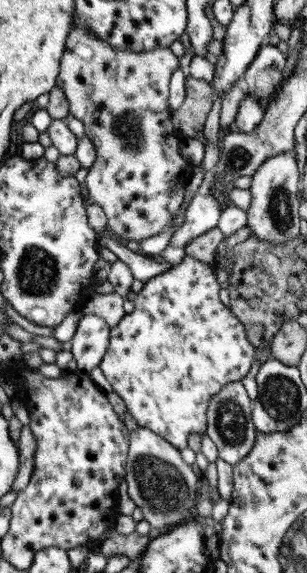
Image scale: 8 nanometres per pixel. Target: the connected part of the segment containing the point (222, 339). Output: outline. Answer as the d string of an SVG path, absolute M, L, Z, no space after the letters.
M189 256L182 260L181 263L176 264L175 267L171 268L169 271L149 279L144 285L144 288L136 294L136 299L133 301L134 310L130 313L126 313L120 323L111 329L109 344L100 364L106 379L114 388L114 392L126 402L126 408L128 408L130 415L136 419L137 424L160 435L160 437L163 437L166 441L170 442L170 444L174 444L178 450L188 447L188 437L190 437L190 433L196 433L198 435L207 433L208 424L206 424L206 413L208 413L208 407L213 396L216 396L223 389L224 385L228 385L228 383L232 383L232 381L241 382L242 379L248 375L248 371L252 369L254 355L256 355L256 348L250 344L244 325L240 323L229 307L221 303L219 297L220 290L221 284L218 283L214 266Z

